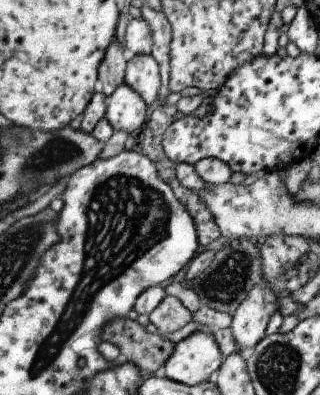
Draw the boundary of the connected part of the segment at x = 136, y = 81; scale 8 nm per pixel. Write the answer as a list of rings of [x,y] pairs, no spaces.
[[[135,54],[126,63],[124,83],[129,84],[144,99],[146,105],[155,101],[160,79],[158,65],[151,54]]]

